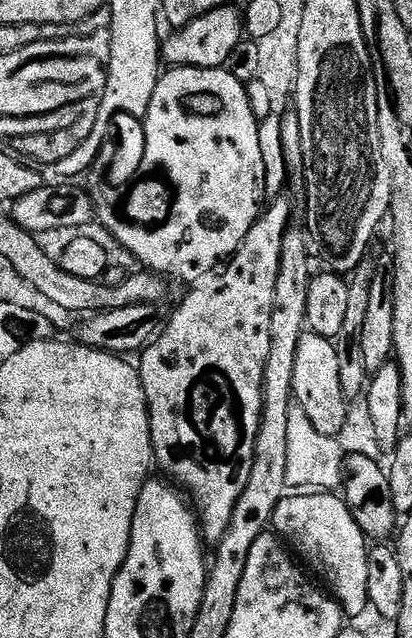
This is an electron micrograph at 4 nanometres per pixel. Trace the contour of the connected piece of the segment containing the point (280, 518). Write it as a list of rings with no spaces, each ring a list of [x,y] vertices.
[[[333,492],[290,493],[275,508],[271,526],[292,547],[296,557],[324,583],[350,619],[370,609],[367,564],[371,546],[359,524],[355,524],[344,497]]]

